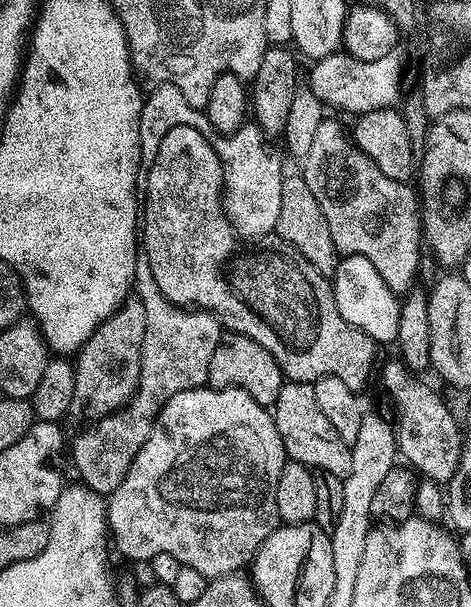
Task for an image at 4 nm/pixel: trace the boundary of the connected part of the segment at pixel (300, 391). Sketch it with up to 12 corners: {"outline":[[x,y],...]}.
{"outline":[[282,383],[271,405],[290,460],[351,474],[335,434],[312,384]]}

